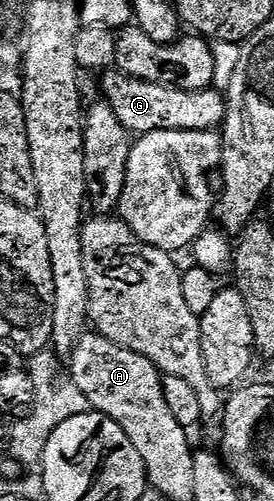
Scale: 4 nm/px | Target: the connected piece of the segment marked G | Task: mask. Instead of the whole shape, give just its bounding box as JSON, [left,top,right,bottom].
[100,69,226,134]

